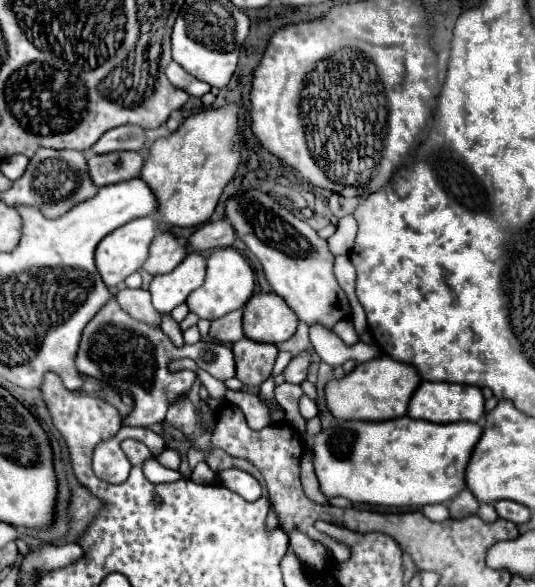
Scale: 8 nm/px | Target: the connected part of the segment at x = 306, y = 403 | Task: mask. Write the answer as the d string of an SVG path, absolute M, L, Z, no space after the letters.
M303 394L303 398L299 400L299 410L301 410L301 414L303 414L305 420L317 416L317 406L315 406L315 402L313 402L309 396L305 396L305 394Z

